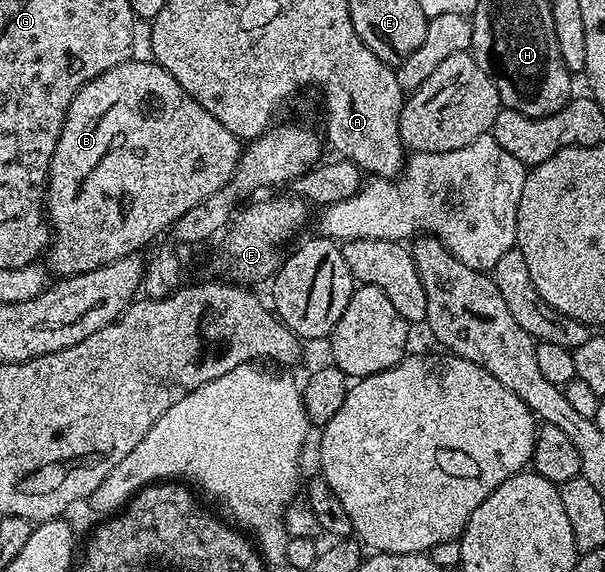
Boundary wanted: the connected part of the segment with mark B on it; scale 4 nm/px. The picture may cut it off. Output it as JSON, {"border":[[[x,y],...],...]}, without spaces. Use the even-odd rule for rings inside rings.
{"border":[[[131,59],[96,75],[96,79],[80,87],[80,91],[72,99],[66,122],[60,131],[60,139],[52,155],[44,206],[49,224],[52,226],[52,240],[48,246],[51,265],[49,268],[51,270],[54,268],[58,272],[57,276],[65,279],[74,277],[78,273],[99,269],[116,259],[124,259],[128,255],[142,251],[149,241],[154,240],[165,229],[167,232],[184,214],[192,211],[192,207],[196,207],[204,199],[208,199],[225,187],[236,171],[238,161],[242,158],[243,148],[243,142],[236,135],[232,135],[232,131],[228,131],[228,127],[224,127],[220,119],[208,115],[208,111],[204,111],[204,107],[200,107],[200,103],[196,103],[196,99],[192,99],[192,95],[188,95],[188,91],[184,91],[184,87],[180,87],[180,83],[176,83],[176,79],[172,79],[172,75],[168,75],[168,71],[164,71],[164,67],[160,67],[153,59],[147,61]]]}

